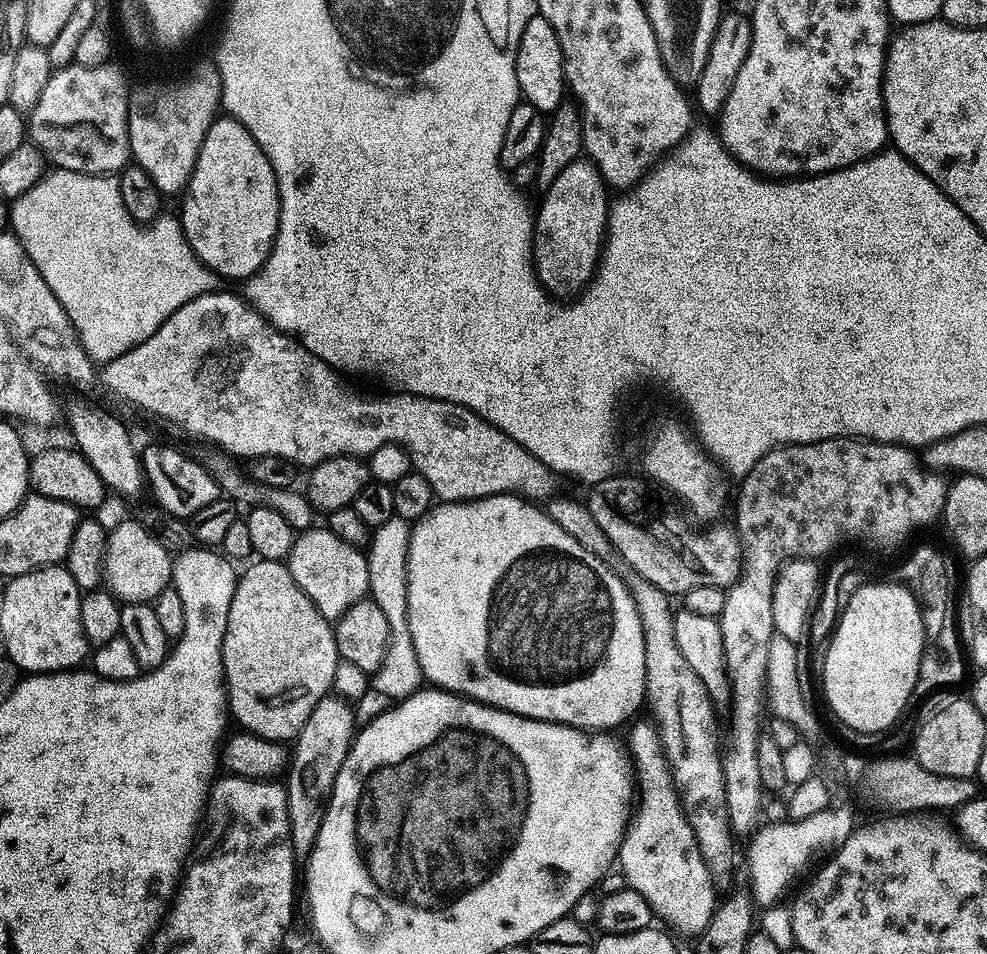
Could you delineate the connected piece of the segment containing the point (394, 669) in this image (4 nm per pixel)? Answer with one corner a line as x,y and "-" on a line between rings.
394,515
390,522
382,522
382,526
371,533
370,543
366,548
370,598
378,606
378,610
382,610
386,623
390,625
388,649
382,658
382,666
371,673
370,688
373,693
376,691
378,695
385,696
388,702
399,702
405,696
419,692
424,680
422,666
418,666
418,653
414,651
414,638
410,638
408,621
408,547
411,537
409,521

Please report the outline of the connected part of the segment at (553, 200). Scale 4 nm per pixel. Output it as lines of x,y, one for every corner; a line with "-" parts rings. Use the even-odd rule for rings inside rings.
581,158
570,162
570,166
566,166
566,170
562,170
562,174
558,174
558,178
554,178
554,182
550,186
548,192
543,193
540,204
540,209
534,212
534,231
532,234
532,267
536,269
536,279
539,280
540,285
544,287
544,291
551,294
556,298
576,298
583,293
584,289
592,283
593,276
598,271
600,257
604,251
604,242
606,233
608,231
608,209
610,207
610,199
608,200
609,193
606,191
606,185
600,179
600,173
597,172
595,164
587,158

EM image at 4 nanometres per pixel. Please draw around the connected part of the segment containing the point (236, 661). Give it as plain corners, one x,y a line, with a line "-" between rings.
261,559
255,563
249,563
249,568
239,573
234,598
230,602
222,646
226,708
243,731
273,742
288,742
299,734
315,704
333,691
336,667
342,661
336,649
333,625
318,614
314,602
310,602
302,586
294,582
287,563

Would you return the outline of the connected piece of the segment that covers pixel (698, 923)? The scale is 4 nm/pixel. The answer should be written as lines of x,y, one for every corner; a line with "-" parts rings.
652,722
635,724
631,725
633,728
632,733
628,736
626,752
630,757
631,767
634,769
634,788
637,793
640,791
640,801
637,804
635,801
636,813
631,813
624,836
620,839
618,853
618,865
620,864
620,866
618,868
627,880
627,887
642,894
642,898
646,898
646,902
657,917
662,916
664,919
670,920
684,932
699,934
710,922
718,903
716,888
712,885
714,877
703,854
700,853
696,834
684,816
684,807
680,804
679,794
676,793
676,783
672,781
672,769
669,768
668,758
664,755
664,743
660,740
657,725

